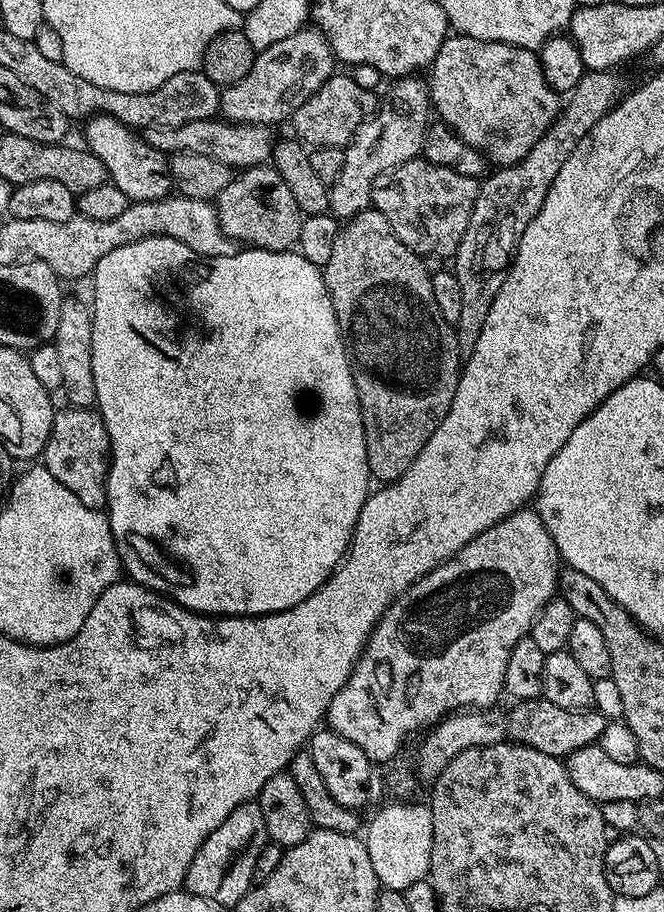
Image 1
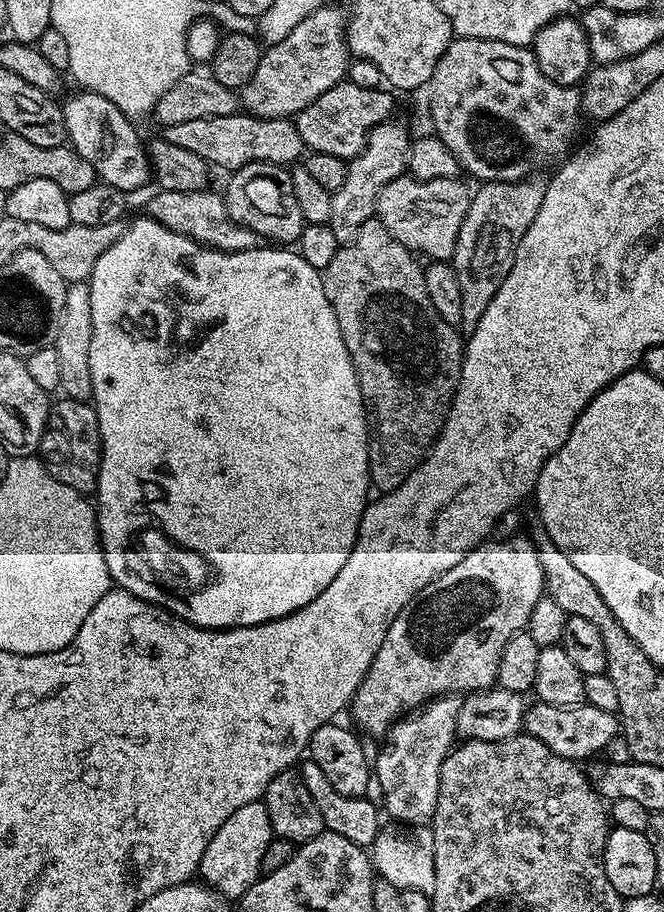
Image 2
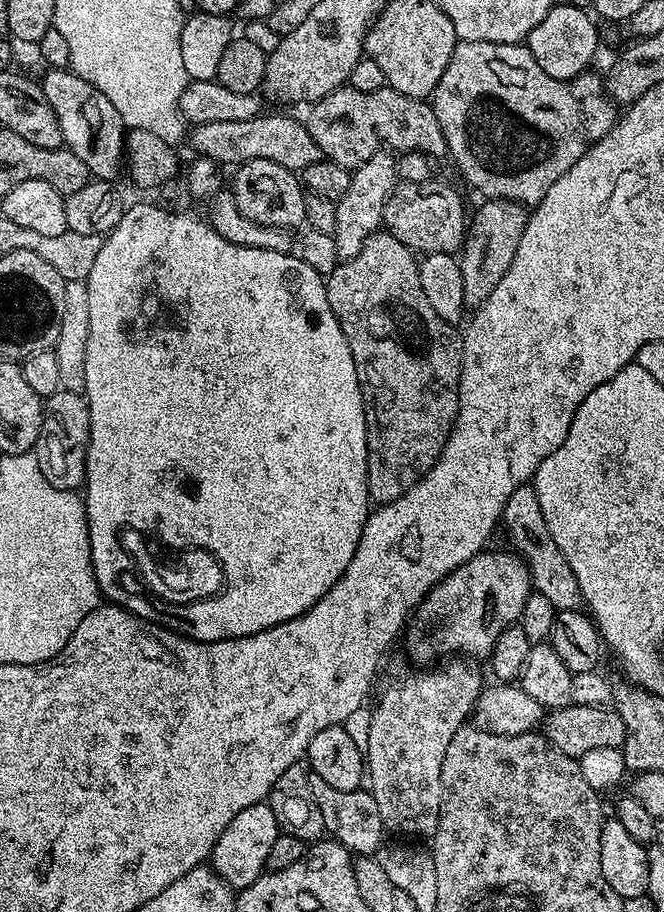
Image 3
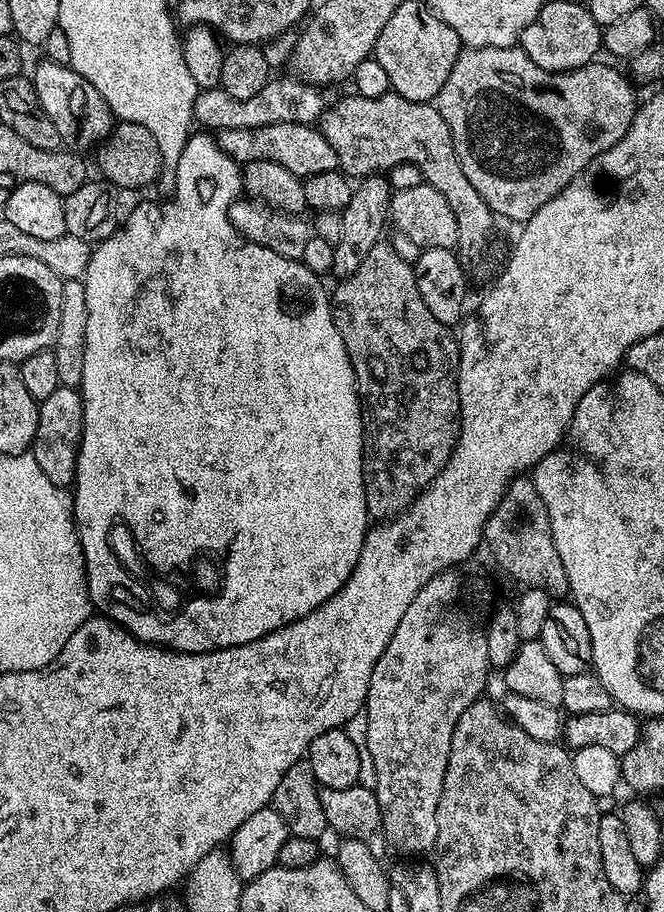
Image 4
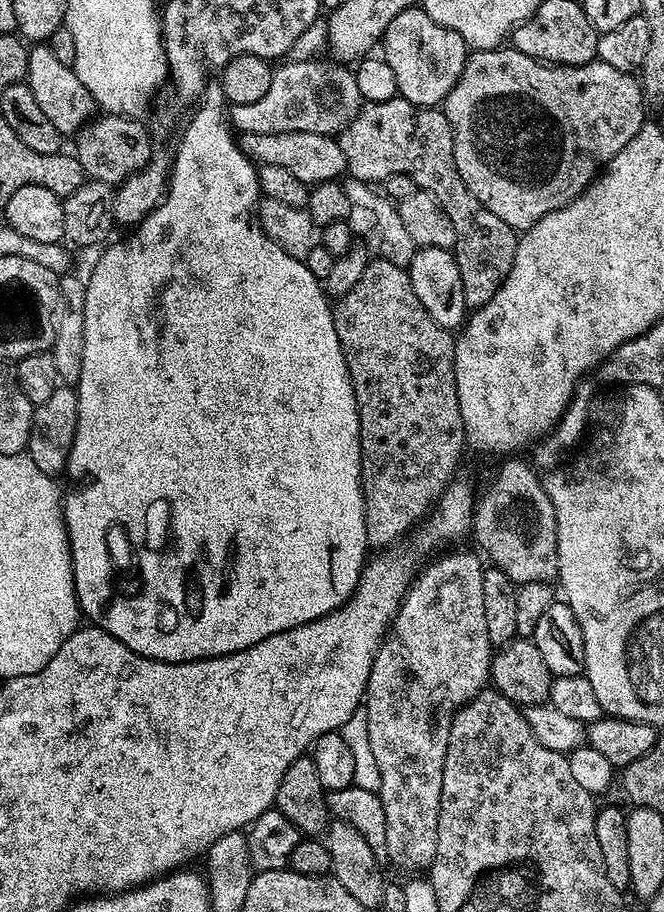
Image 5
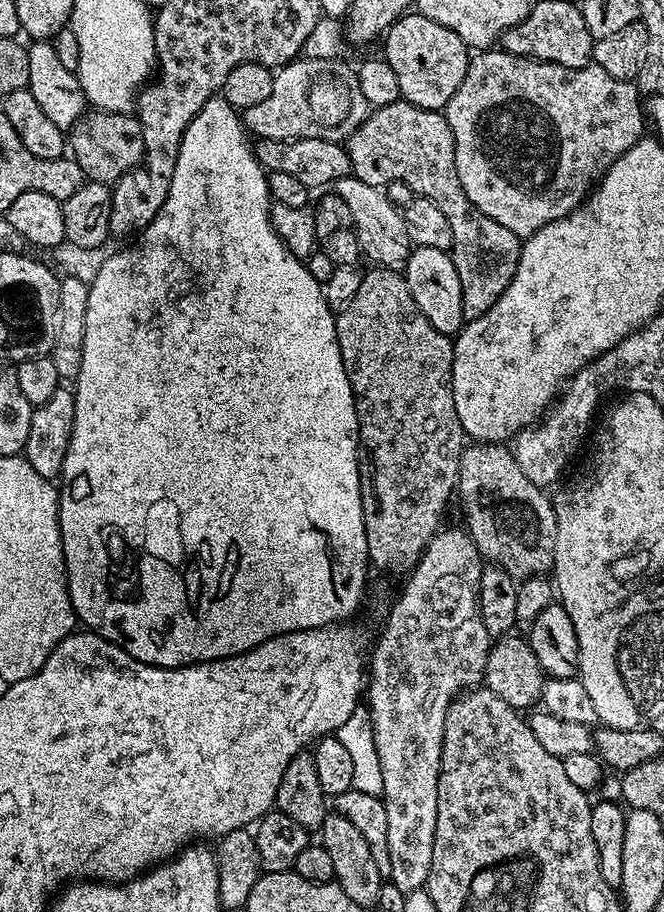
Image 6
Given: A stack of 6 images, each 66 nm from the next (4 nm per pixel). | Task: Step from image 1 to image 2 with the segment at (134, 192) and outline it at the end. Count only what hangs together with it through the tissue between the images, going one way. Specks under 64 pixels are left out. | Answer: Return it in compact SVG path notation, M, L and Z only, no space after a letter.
M76 90L68 101L63 101L62 107L68 131L67 143L75 152L82 154L82 158L86 158L86 162L90 162L94 166L97 177L103 183L114 186L126 194L132 194L132 192L138 191L147 180L153 179L152 162L148 158L147 147L143 143L140 145L140 136L136 133L135 126L132 125L135 123L126 113L118 110L118 106L114 106L114 102L110 102L110 98L102 98L102 94L97 92Z

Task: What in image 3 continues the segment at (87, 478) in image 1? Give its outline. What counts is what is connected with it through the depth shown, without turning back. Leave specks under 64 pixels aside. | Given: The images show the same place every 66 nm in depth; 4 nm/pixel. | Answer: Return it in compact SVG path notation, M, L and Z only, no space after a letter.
M58 391L53 396L47 397L43 401L44 417L42 418L42 426L40 427L40 436L36 439L36 447L34 449L38 458L38 466L42 470L46 482L50 482L50 486L58 486L58 490L66 490L67 492L76 492L84 483L84 475L86 474L86 454L88 453L88 439L90 438L90 410L88 409L88 401L79 392Z

